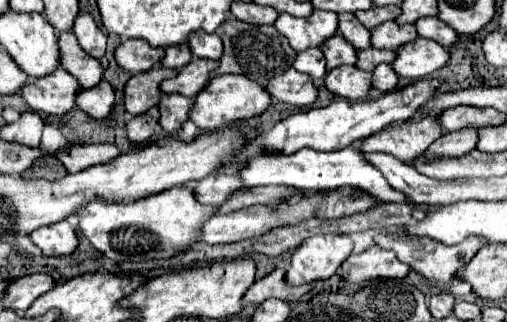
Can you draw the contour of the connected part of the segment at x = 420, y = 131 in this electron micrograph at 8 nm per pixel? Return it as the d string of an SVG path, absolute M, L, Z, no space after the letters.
M424 118L424 122L412 122L412 126L400 126L392 124L362 142L364 152L384 152L392 154L400 162L412 164L418 156L424 154L424 150L438 140L442 134L446 134L436 118Z

